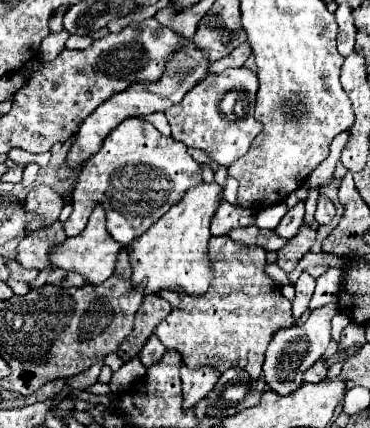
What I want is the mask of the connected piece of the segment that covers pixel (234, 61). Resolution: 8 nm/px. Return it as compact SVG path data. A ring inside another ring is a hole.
M245 41L243 45L239 45L239 47L237 47L231 55L227 55L225 59L219 59L219 61L211 63L209 71L211 71L211 73L221 73L221 71L231 69L231 67L241 67L241 65L245 65L245 61L249 59L249 55L251 55L251 51L249 51L249 43Z

